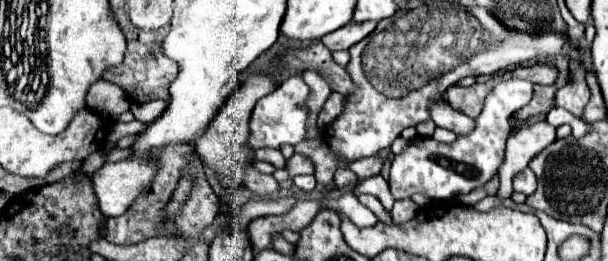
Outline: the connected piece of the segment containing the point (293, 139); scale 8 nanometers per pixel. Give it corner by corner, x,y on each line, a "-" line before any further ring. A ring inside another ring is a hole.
300,75
288,77
282,85
276,87
270,95
262,97
250,117
250,137
248,145
252,149
260,147
270,147
270,149
280,149
280,145
296,145
304,139
306,135
306,97
308,97
308,87
300,79

